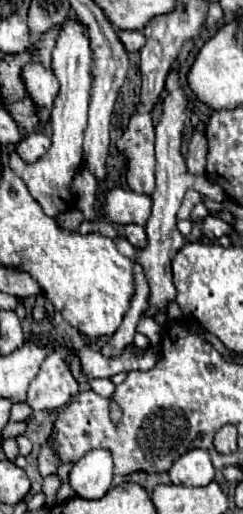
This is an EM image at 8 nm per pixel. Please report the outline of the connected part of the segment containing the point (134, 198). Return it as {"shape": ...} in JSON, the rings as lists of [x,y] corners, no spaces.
{"shape":[[[115,188],[105,194],[103,212],[115,224],[145,226],[145,222],[149,220],[149,214],[151,214],[151,206],[153,206],[151,196],[137,194],[133,190],[125,190],[125,188]]]}

